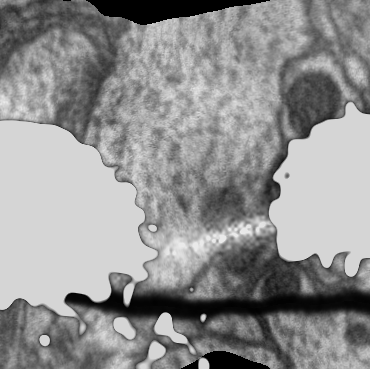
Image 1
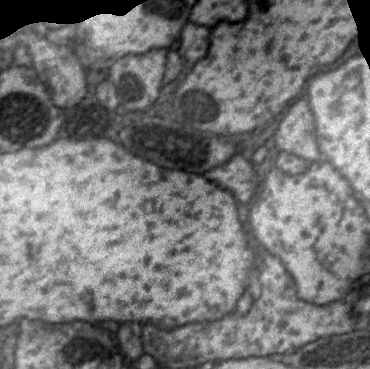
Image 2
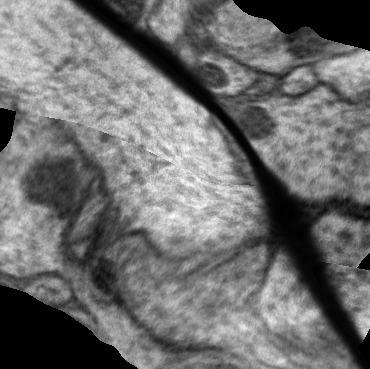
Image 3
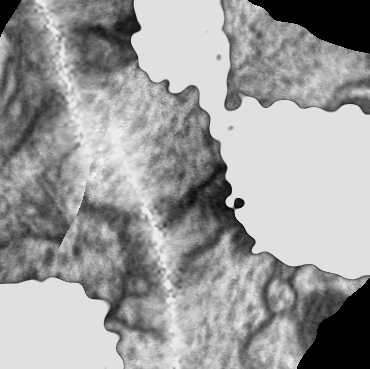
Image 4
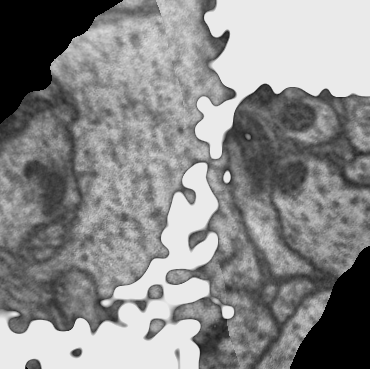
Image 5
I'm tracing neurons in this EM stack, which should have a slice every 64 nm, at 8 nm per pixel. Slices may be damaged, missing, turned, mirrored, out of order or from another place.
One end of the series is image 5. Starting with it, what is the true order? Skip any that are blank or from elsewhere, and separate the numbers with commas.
5, 4, 3, 2, 1

